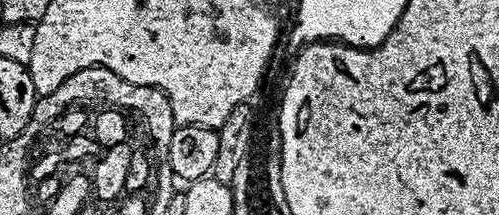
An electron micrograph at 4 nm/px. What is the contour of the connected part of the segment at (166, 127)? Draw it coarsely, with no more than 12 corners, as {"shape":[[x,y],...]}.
{"shape":[[88,67],[38,98],[33,116],[45,123],[69,99],[125,103],[149,115],[167,155],[175,124],[169,97],[134,85],[106,67]]}

